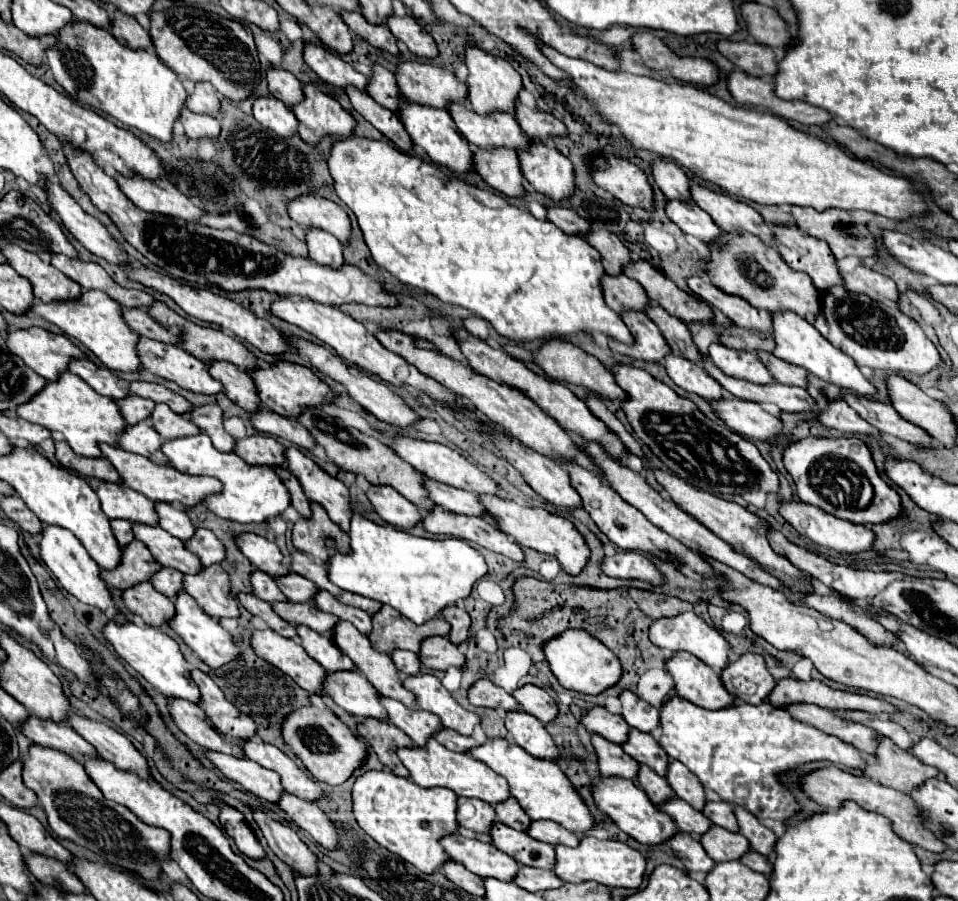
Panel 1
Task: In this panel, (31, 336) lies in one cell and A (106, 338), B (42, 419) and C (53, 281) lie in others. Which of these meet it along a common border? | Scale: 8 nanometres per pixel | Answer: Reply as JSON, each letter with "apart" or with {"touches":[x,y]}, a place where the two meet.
{"A":{"touches":[69,337]},"B":{"touches":[57,375]},"C":"apart"}

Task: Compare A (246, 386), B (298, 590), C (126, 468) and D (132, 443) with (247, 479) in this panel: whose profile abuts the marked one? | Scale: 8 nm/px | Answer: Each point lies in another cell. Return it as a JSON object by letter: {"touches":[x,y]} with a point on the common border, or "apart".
{"A":"apart","B":"apart","C":{"touches":[202,475]},"D":{"touches":[162,452]}}

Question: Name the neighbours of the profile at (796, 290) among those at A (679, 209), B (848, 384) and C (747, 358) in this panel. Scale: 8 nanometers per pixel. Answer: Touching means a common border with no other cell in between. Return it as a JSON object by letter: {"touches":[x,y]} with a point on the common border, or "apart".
{"A":{"touches":[716,240]},"B":{"touches":[794,313]},"C":"apart"}

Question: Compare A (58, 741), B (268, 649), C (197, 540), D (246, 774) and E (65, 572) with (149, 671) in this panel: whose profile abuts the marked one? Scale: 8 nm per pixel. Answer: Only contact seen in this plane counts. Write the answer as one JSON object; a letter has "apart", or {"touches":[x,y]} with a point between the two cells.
{"A":"apart","B":"apart","C":"apart","D":"apart","E":{"touches":[116,620]}}

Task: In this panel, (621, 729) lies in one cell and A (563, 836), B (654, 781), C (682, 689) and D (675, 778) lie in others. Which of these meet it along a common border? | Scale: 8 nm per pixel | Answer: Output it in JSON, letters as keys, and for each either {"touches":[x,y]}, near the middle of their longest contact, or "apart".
{"A":"apart","B":"apart","C":"apart","D":"apart"}

